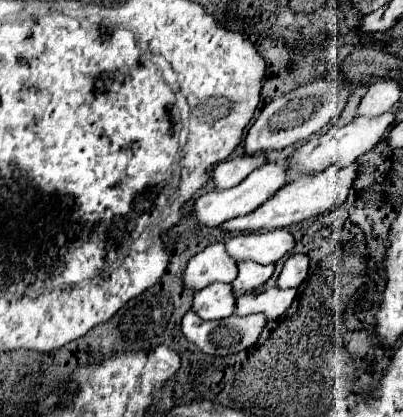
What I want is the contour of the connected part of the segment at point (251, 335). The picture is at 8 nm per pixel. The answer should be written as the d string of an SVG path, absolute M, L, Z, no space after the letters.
M191 310L189 314L185 314L185 318L183 318L183 322L181 322L181 330L183 330L185 338L187 338L189 342L197 344L197 348L199 348L201 352L213 354L213 356L229 356L229 354L237 354L237 352L241 352L241 350L251 348L251 346L259 340L259 336L261 336L261 332L263 332L263 328L265 328L267 322L269 322L269 320L267 320L263 314L251 314L251 316L235 316L235 314L233 314L233 316L223 318L223 320L205 322L205 320L201 320L201 318Z

